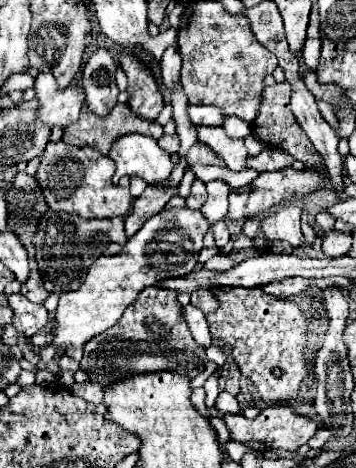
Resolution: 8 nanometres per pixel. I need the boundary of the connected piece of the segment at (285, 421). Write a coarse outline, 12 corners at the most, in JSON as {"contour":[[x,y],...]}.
{"contour":[[287,403],[225,415],[231,439],[295,451],[317,431]]}

